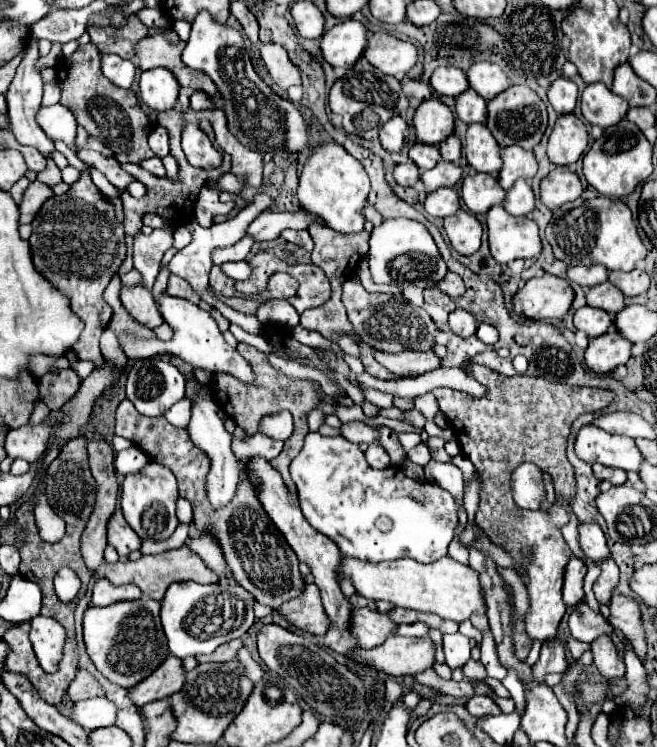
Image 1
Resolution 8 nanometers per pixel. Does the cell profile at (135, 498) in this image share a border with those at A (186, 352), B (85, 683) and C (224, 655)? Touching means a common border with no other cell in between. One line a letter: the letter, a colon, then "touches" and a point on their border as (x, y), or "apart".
A: apart
B: apart
C: apart

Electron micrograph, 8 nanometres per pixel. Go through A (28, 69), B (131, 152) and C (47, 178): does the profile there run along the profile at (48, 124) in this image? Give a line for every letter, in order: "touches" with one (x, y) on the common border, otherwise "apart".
A: touches (41, 126)
B: touches (70, 111)
C: apart

